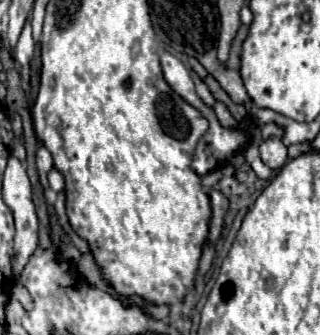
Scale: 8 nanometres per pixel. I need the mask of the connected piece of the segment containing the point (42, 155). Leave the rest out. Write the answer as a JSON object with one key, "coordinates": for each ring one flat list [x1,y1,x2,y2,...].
{"coordinates":[[40,146,38,152,36,152,36,164,38,164,38,174,40,174,40,182,44,186,44,190,48,190,48,180,46,180,46,174,52,170,52,156,50,152]]}

